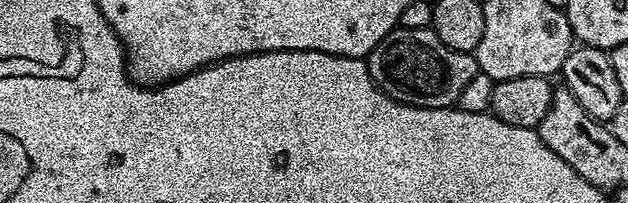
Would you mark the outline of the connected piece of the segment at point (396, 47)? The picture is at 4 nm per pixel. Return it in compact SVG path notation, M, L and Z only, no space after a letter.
M396 26L390 34L382 37L382 41L378 41L378 45L374 45L366 62L370 77L382 93L415 107L451 107L459 104L462 89L466 89L478 73L475 54L442 45L442 41L438 41L438 37L427 27Z

